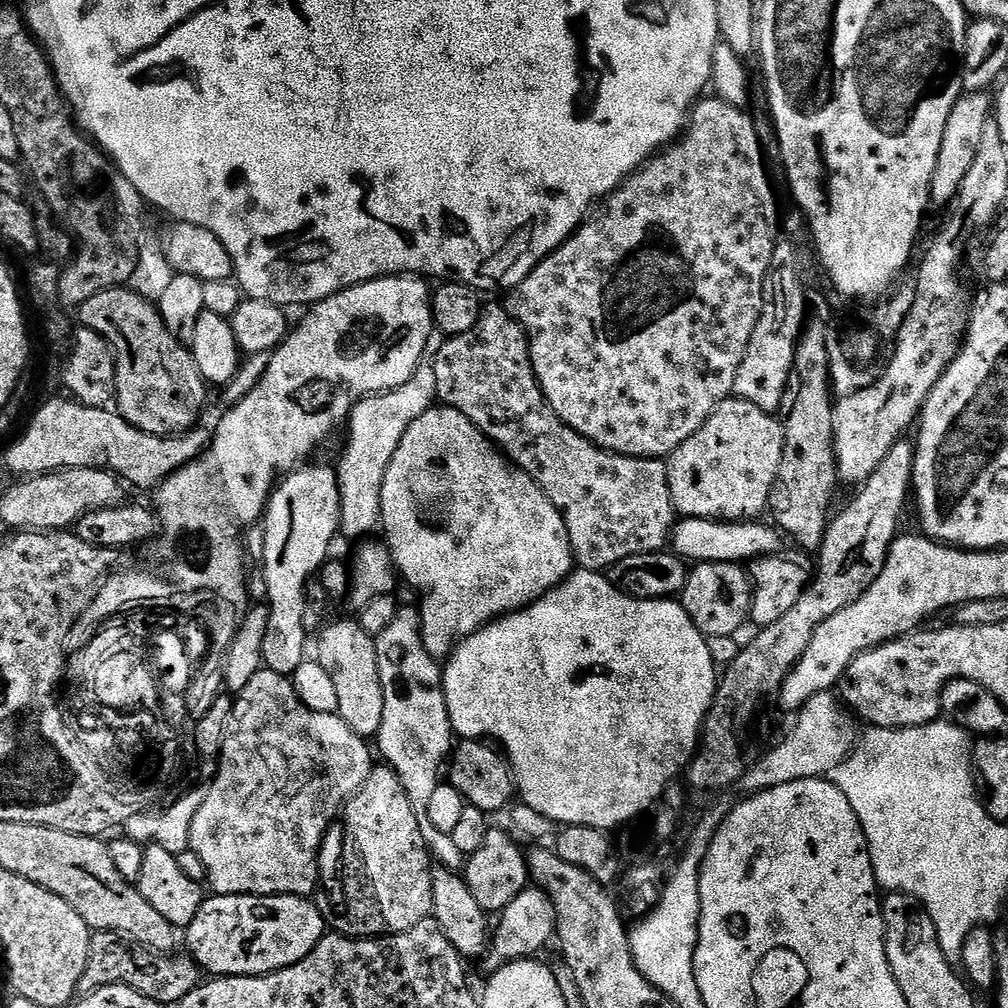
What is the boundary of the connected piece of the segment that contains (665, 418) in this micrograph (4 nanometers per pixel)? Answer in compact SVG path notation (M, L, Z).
M701 98L692 105L682 135L647 160L642 167L632 172L608 196L604 197L600 213L591 220L585 219L580 227L569 236L564 244L559 244L550 255L518 286L514 286L502 300L502 307L524 327L528 335L528 349L532 359L532 369L540 384L546 402L582 438L586 438L598 448L605 448L623 456L647 456L667 458L690 434L697 432L710 418L722 401L733 395L734 378L746 346L754 334L754 326L760 317L760 307L764 301L764 279L770 266L772 252L777 241L772 240L772 220L768 217L768 199L772 188L768 185L768 172L764 169L766 153L755 124L745 109L734 106L719 98Z

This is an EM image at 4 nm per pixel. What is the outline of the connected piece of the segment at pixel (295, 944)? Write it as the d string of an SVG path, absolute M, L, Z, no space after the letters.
M209 895L204 905L194 914L186 929L188 948L193 960L205 973L213 977L265 976L302 962L318 946L326 934L324 916L311 899L302 896L218 896Z

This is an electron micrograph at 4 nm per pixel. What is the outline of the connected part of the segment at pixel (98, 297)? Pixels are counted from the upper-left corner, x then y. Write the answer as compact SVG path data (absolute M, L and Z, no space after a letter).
M128 286L111 288L94 294L85 304L80 305L78 315L80 315L79 323L97 332L117 359L114 408L123 420L146 434L159 436L174 436L177 432L186 432L199 421L196 419L204 408L206 381L200 377L191 351L164 325L160 309L151 299L144 300L140 293L133 292Z

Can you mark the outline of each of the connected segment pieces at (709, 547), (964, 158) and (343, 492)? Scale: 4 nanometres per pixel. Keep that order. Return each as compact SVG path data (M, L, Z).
M689 516L681 519L670 533L670 548L675 555L688 562L713 564L734 564L751 562L762 556L774 556L781 551L782 536L775 527L760 524L764 522L725 522L723 520L703 520Z
M987 91L968 92L961 95L960 101L950 110L950 118L946 118L946 132L942 134L942 148L938 150L938 160L934 162L932 175L932 194L930 197L933 205L947 209L960 195L960 187L970 174L970 166L978 154L978 146L982 146L982 134L990 123L990 113L994 108L994 100Z
M425 358L408 382L402 382L402 386L391 388L388 392L364 396L353 406L352 414L346 421L348 445L340 456L340 464L335 465L340 491L340 532L343 535L362 536L380 524L386 466L390 466L390 458L394 458L394 450L398 450L402 434L406 434L408 427L436 403L434 366L431 359Z

